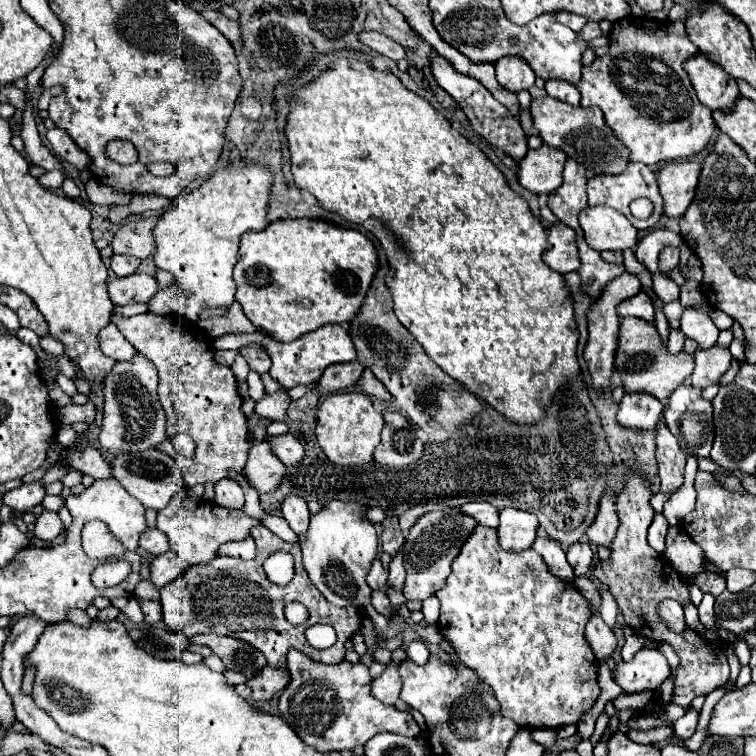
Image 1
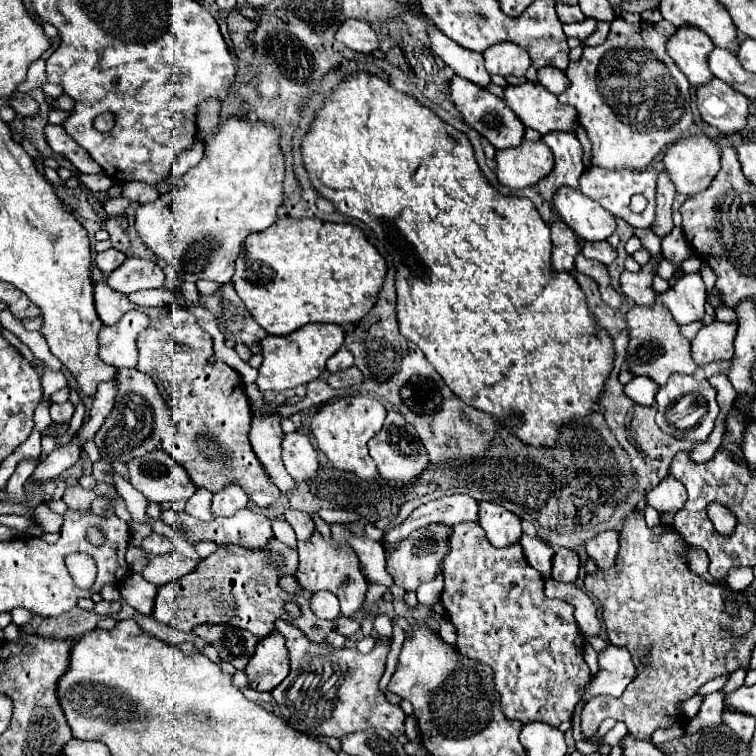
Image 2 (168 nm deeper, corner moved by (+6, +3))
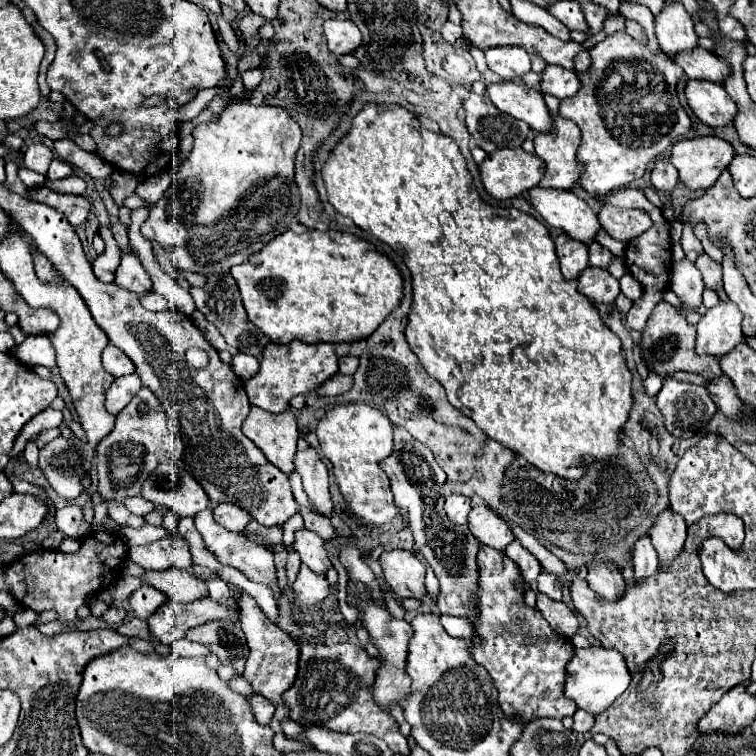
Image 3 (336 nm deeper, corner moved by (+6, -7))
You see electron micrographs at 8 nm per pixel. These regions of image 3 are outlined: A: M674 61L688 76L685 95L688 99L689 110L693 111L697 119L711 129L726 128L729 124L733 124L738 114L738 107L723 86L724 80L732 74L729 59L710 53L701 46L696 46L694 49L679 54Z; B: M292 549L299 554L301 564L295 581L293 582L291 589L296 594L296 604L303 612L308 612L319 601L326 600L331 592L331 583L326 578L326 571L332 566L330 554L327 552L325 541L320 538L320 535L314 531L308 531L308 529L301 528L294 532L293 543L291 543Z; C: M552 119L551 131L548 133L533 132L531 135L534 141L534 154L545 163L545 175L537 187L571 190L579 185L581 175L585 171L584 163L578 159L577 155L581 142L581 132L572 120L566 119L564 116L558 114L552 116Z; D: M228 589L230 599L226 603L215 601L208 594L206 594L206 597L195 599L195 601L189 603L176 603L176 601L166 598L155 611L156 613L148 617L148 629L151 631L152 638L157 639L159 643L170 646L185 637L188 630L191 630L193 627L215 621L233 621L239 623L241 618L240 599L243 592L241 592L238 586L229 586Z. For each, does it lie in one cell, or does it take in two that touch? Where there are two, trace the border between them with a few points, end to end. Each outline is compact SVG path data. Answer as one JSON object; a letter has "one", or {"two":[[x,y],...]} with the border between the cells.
{"A":{"two":[[688,80],[705,79],[722,84]]},"B":{"two":[[301,563],[303,562],[312,571],[324,574]]},"C":"one","D":"one"}

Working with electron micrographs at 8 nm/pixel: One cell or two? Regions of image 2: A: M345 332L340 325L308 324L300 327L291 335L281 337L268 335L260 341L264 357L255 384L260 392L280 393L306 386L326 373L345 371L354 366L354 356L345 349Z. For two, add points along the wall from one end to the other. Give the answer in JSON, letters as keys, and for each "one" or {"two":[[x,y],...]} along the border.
{"A":{"two":[[343,346],[325,362],[324,369],[326,372]]}}

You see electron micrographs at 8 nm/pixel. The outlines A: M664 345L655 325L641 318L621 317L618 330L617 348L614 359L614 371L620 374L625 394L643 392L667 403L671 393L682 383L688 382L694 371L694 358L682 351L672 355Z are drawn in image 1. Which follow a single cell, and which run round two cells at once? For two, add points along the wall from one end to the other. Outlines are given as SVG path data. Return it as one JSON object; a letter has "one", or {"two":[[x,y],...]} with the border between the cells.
{"A":"one"}

